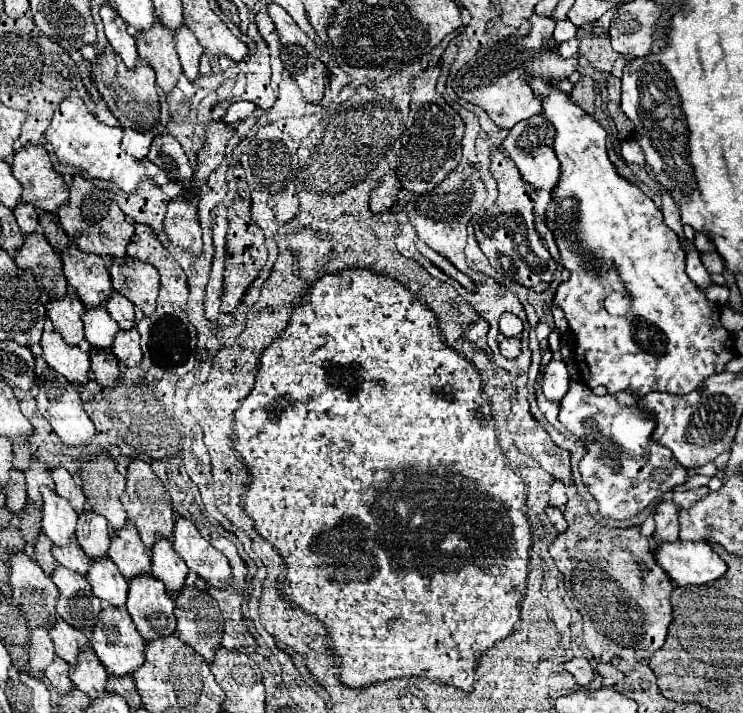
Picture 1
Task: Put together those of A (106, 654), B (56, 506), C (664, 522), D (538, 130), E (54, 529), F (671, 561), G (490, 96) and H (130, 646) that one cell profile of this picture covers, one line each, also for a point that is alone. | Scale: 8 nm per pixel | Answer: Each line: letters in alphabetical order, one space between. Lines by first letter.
A H
B E
C
D
F
G

